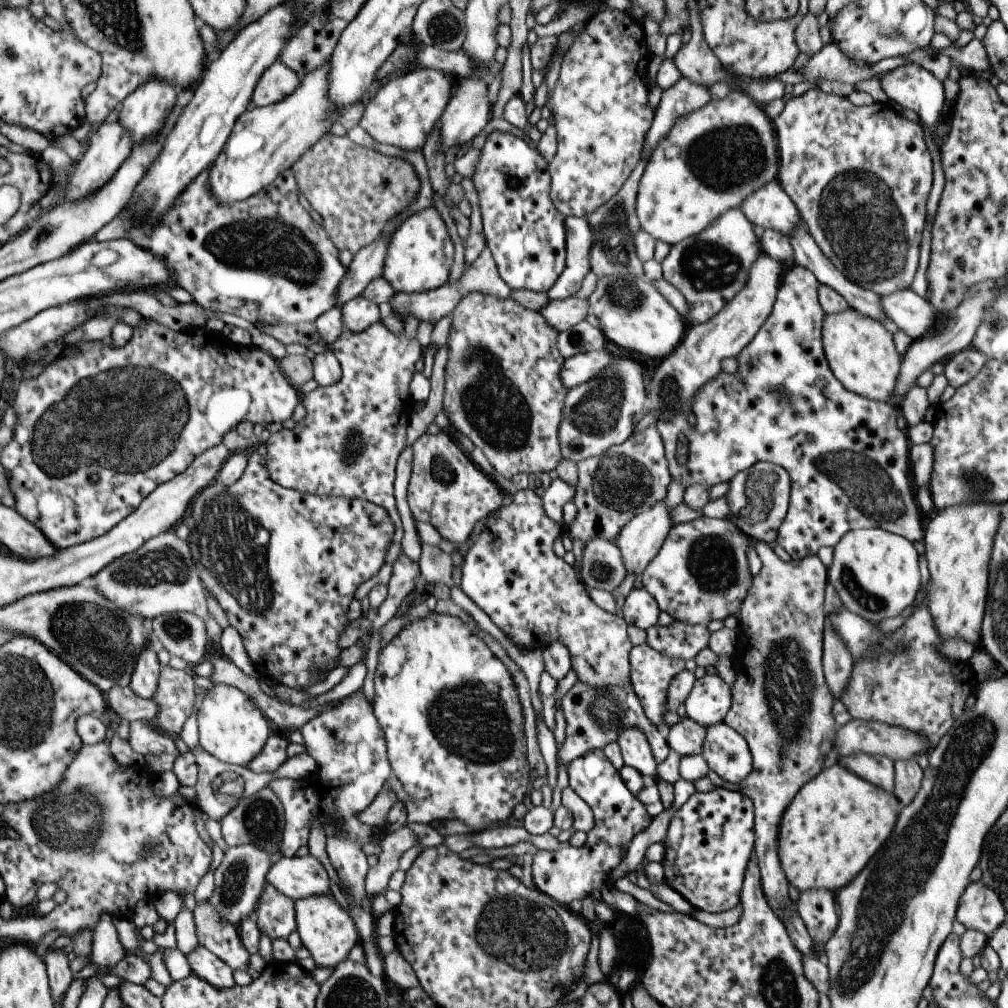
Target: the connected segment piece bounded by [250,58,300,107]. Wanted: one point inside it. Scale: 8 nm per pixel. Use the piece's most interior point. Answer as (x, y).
(277, 81)

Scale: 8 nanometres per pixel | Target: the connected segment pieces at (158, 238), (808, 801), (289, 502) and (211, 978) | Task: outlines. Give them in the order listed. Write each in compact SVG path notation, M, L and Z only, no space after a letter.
M209 168L197 174L197 176L185 186L182 192L178 194L174 203L167 208L165 213L161 213L154 223L148 223L147 221L139 221L138 223L135 221L130 222L130 225L126 227L125 237L140 249L147 250L147 252L162 259L170 275L171 284L183 288L201 308L237 315L242 319L251 321L254 325L274 325L275 323L312 323L320 314L323 314L326 310L333 307L335 289L341 278L343 278L346 269L339 263L339 252L327 238L322 226L315 223L315 221L309 217L309 213L307 213L297 201L298 188L296 180L294 179L294 172L291 168L287 168L287 170L279 173L269 186L262 188L258 193L252 194L246 199L223 203L222 205L214 201L209 197L209 194L207 194L210 190L208 187L208 170Z
M839 764L819 771L815 778L810 778L794 794L780 818L776 851L788 884L792 884L799 893L823 888L835 894L853 880L883 844L895 824L899 810L898 800L892 793L851 774Z
M255 451L246 460L246 467L243 469L241 476L228 487L223 488L221 483L213 480L203 490L200 490L194 496L187 510L190 531L186 543L202 585L206 588L209 596L212 595L225 611L228 626L235 628L239 633L243 648L259 673L262 676L277 680L279 685L301 691L315 681L319 681L316 678L317 671L325 671L327 674L329 670L334 668L340 653L339 648L337 648L337 638L339 638L345 626L349 624L345 618L347 606L354 598L354 592L357 588L361 584L365 584L372 576L375 576L382 567L384 556L388 553L388 547L392 543L394 526L387 512L376 504L359 499L301 494L286 489L269 478L265 466L264 456Z
M197 945L185 955L194 975L218 989L231 988L235 985L231 977L231 968L210 950Z

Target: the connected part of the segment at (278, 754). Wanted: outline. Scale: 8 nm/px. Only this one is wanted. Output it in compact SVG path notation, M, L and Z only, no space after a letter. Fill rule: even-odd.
M271 734L266 738L260 752L245 767L255 774L273 772L283 764L283 761L287 760L285 755L287 744L287 740L281 738L279 734Z

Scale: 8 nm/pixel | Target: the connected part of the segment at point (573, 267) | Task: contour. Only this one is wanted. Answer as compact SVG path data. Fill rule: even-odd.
M564 217L565 266L553 286L546 292L549 301L573 297L581 280L590 271L589 249L592 232L583 217Z

